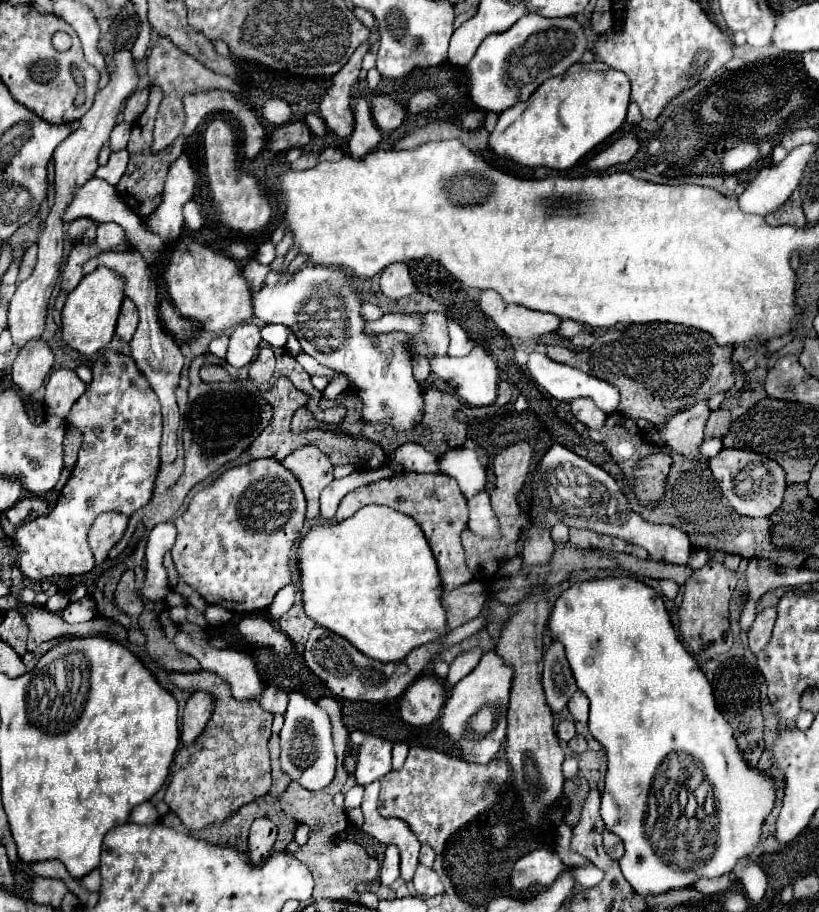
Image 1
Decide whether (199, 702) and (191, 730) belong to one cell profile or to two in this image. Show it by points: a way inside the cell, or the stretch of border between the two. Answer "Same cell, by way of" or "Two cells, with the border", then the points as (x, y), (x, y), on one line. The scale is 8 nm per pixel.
Same cell, by way of (193, 716)

